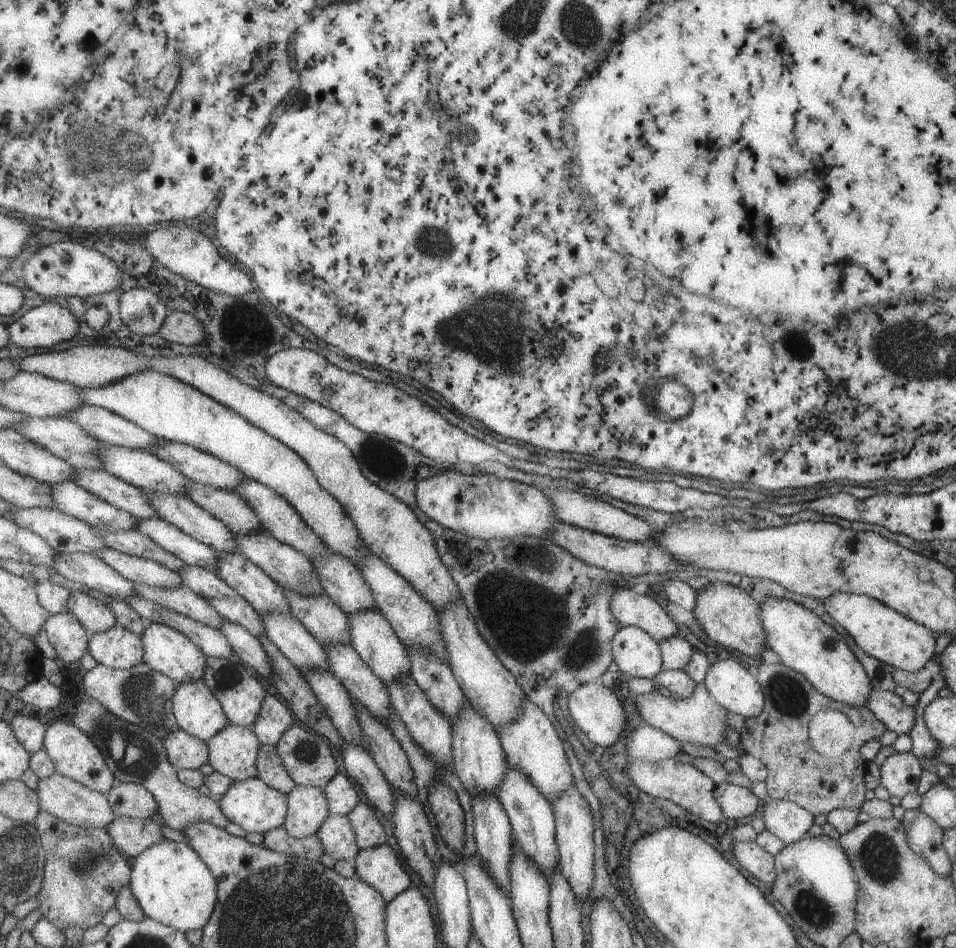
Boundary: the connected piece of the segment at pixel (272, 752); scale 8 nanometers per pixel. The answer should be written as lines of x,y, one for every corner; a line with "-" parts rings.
273,745
262,746
262,749
259,750
257,777
285,794
289,794
296,785
295,779
291,778
287,767
283,764
278,747

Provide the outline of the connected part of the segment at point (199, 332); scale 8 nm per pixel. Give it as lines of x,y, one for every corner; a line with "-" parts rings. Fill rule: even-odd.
173,310
158,333
168,342
188,347
195,347
205,340
203,324
195,316

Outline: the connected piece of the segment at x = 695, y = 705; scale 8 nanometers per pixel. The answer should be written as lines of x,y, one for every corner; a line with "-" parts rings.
703,682
694,683
693,692
687,698
676,701
671,697
661,695
657,686
648,694
633,694
632,697
642,724
659,729
676,741
713,748
715,744
721,744
725,740
728,710
715,704
715,700
707,694

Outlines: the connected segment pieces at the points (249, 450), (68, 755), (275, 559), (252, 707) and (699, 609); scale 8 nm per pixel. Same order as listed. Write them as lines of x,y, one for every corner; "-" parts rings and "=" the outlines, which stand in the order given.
148,370
133,374
105,388
82,388
87,405
109,409
153,432
159,438
189,444
229,462
249,479
255,479
282,494
333,552
350,558
359,569
367,554
373,552
359,534
359,528
346,507
323,488
314,470
290,446
255,426
242,414
203,394
178,378
=
59,721
49,726
45,749
33,754
30,763
30,768
40,779
59,773
106,795
115,786
115,773
110,766
107,766
106,755
98,746
95,746
95,742
85,732
71,722
=
267,530
259,532
259,534
251,534
251,536
239,536
239,548
241,553
245,555
247,560
255,562
260,566
275,582
281,584
286,590
293,590
307,596
323,596
325,588
323,582
315,570
315,566
310,558
307,558
303,552
295,550
293,546
289,546
280,540
277,540
=
209,657
203,679
214,691
219,702
222,702
223,710
227,713
230,724
251,727
258,721
263,702
268,694
263,682
251,676
243,665
243,661
238,659
=
709,582
705,584
703,588
695,592
693,613
704,634
710,641
713,640
716,644
738,650
741,654
750,656
751,659
759,659
761,652
767,649
763,626
759,622
759,606
744,590
737,588
737,586
731,586
723,582

